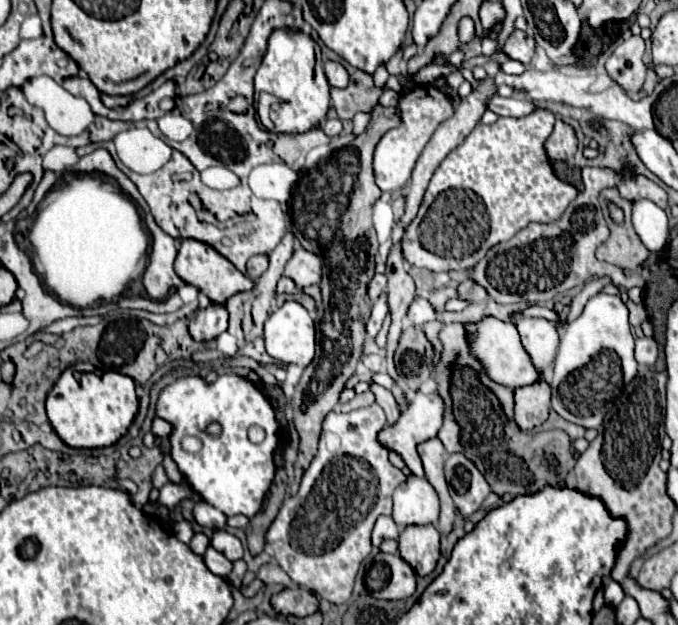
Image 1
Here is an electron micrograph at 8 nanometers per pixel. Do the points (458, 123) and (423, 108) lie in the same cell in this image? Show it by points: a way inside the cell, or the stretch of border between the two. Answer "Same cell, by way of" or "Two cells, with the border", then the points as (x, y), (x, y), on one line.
Two cells, with the border (406, 187), (411, 179), (417, 160), (426, 148), (428, 141), (432, 138), (434, 131), (444, 121), (452, 117), (455, 106)

